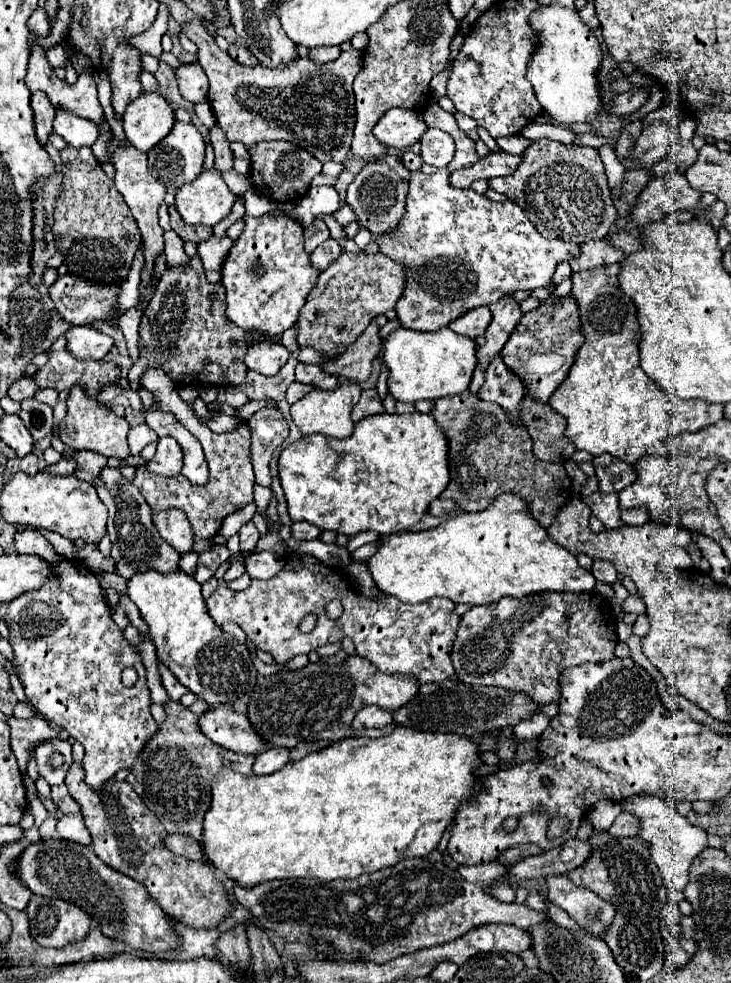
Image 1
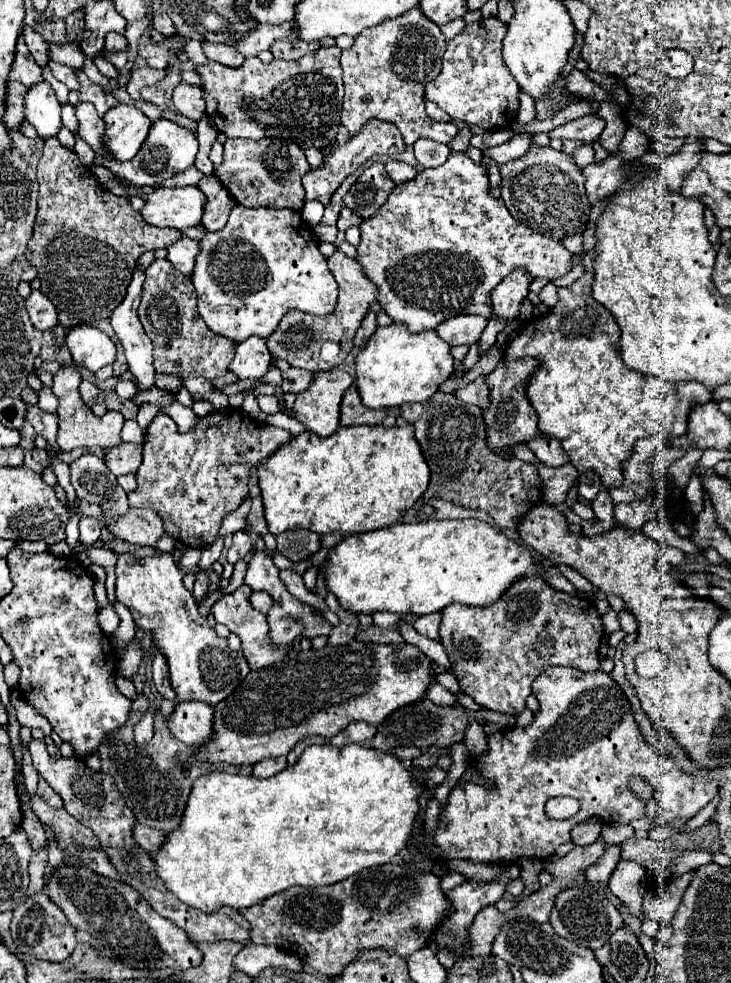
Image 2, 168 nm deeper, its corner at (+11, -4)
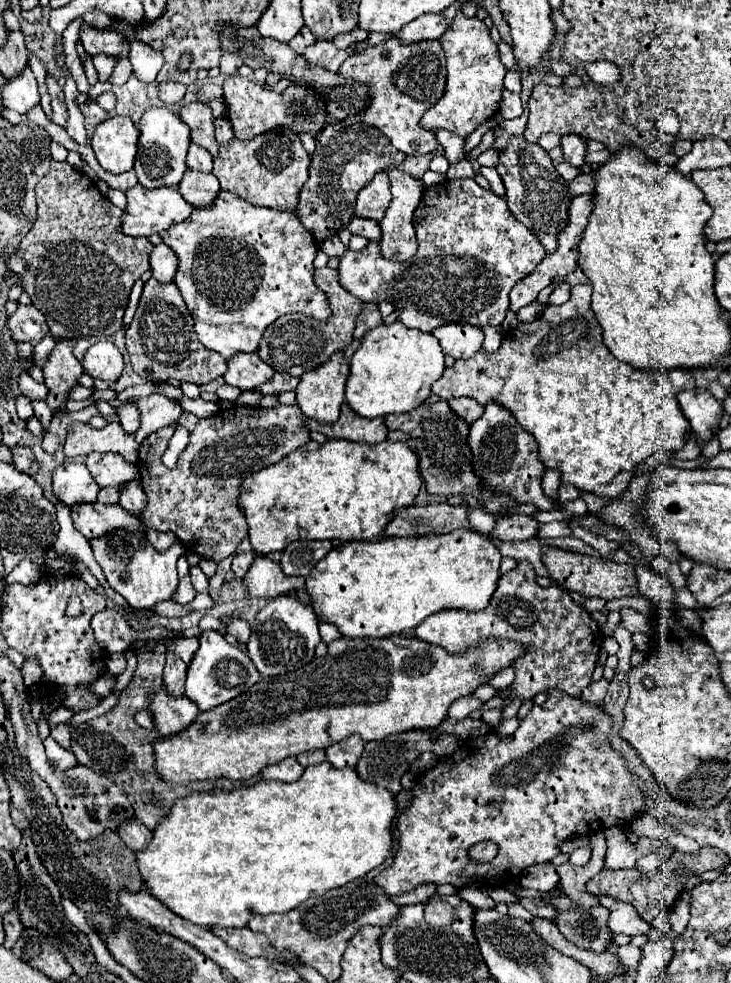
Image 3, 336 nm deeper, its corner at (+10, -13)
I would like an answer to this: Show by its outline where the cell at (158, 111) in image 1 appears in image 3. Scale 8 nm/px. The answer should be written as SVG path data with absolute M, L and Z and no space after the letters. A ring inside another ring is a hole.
M114 116L96 126L90 146L100 166L112 174L132 170L138 144L138 128L130 118Z

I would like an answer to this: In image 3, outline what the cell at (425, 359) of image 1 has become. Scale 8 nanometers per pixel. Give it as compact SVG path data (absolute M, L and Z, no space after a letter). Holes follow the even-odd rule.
M400 320L394 324L380 324L364 334L350 358L346 404L364 418L402 414L418 408L430 396L430 386L442 372L444 352L432 334L406 328Z

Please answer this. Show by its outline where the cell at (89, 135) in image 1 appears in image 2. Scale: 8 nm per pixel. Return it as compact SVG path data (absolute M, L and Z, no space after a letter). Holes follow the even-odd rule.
M41 81L39 85L31 87L25 95L25 115L27 121L37 129L39 137L57 137L63 121L61 121L61 103L51 89L49 83Z

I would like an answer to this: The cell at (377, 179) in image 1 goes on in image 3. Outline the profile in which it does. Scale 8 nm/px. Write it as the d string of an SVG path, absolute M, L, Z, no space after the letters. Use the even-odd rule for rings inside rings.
M378 172L374 180L358 192L356 216L370 218L370 220L382 220L388 210L390 200L392 200L392 194L390 194L388 174Z

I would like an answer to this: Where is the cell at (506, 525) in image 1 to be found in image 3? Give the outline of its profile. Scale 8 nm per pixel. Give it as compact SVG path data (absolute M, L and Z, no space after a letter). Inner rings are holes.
M454 530L440 536L420 538L376 538L370 542L342 542L332 548L306 578L310 606L322 622L334 624L346 638L388 638L414 630L428 616L446 610L482 610L488 606L500 578L500 550L494 542L474 530Z

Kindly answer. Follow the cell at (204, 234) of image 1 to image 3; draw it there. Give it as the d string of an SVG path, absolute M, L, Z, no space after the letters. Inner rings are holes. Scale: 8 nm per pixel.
M52 160L50 164L50 172L38 182L36 186L36 222L32 226L32 230L26 234L26 238L22 240L20 248L10 256L10 262L8 262L8 268L14 270L16 274L20 274L22 278L22 288L30 294L32 298L32 304L44 314L46 318L46 324L52 332L54 338L70 338L70 340L88 340L88 342L98 342L100 338L104 336L110 336L114 334L116 330L122 328L122 316L124 316L124 310L126 310L126 304L128 304L128 296L130 296L130 290L134 286L134 282L150 268L148 264L148 256L150 256L150 250L152 250L152 244L146 240L146 238L132 238L132 236L124 236L120 234L120 220L122 220L122 210L116 208L104 194L100 194L100 190L96 188L96 184L84 174L84 172L78 172L74 170L72 166L68 166L68 162L56 162Z

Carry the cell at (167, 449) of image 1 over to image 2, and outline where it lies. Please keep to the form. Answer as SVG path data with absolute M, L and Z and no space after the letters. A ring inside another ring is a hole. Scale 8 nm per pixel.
M121 443L119 447L107 449L107 467L113 475L127 475L127 473L137 473L141 465L143 449L141 445L135 443Z

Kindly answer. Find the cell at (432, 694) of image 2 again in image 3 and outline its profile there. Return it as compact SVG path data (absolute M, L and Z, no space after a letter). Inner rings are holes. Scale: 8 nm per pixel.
M474 696L460 698L460 700L456 700L456 702L450 706L448 716L450 716L450 718L456 718L456 720L464 720L464 718L466 718L466 716L468 716L472 710L479 709L484 702L484 700L474 698Z

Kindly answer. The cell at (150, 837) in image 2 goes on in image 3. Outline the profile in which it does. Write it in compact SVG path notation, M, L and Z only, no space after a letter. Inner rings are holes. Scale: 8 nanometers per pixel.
M130 818L130 820L122 822L116 828L116 832L122 838L122 842L134 852L144 850L148 846L148 842L152 840L152 832L146 826L142 826L142 822L138 822L138 818Z

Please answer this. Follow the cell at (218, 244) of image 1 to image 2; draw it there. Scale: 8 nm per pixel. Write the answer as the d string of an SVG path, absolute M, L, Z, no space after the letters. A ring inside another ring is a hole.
M181 237L177 243L169 245L167 251L169 251L167 259L175 265L175 269L189 277L193 273L193 265L195 265L195 259L197 259L197 253L201 251L201 247L199 247L199 241Z

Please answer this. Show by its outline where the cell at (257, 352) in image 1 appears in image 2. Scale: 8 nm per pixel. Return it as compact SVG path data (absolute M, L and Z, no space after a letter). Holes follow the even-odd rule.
M249 337L247 341L237 345L235 359L231 361L229 369L239 379L259 379L267 373L271 361L271 353L265 345L265 339Z

